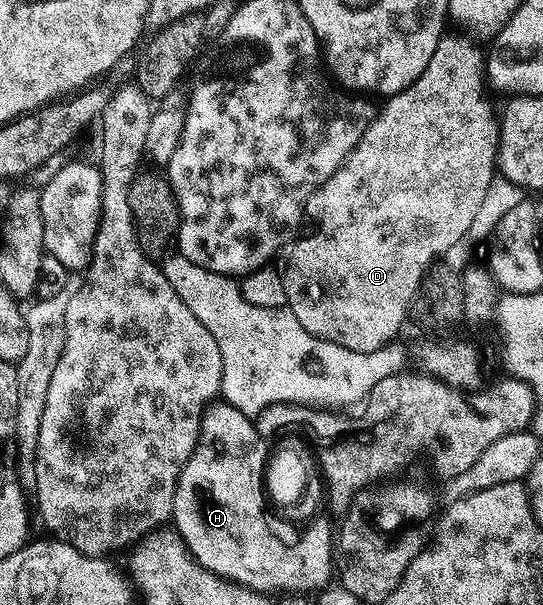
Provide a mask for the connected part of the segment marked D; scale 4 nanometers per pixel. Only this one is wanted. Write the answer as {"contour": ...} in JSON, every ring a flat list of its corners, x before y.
{"contour":[[443,36,435,48,435,56,431,56,431,64,403,92,392,95,385,106,385,111,378,113,363,140,349,154,348,160,341,165,340,170,320,186,316,193,309,198,308,205,305,206,305,213,310,219,321,218,317,222,317,234,309,234,298,237,296,241,288,247,287,255,289,259,285,262,285,270,281,274,283,287,286,288,286,307,293,313,295,320,303,324,311,336,322,338,328,342,339,344,343,348,351,348,351,352,375,352,379,348,390,345,393,338,401,330,405,318,410,317,413,298,417,295,417,290,421,286,421,280,425,276,425,271,433,265,435,259,444,254,451,244,462,241,473,230,471,220,475,217,475,212,479,209,479,204,483,201,483,196,490,187,497,165,497,147,501,144,501,127,495,117,495,110,485,103,485,90,487,91,487,79,485,77,485,63,483,54,472,46,474,43,468,39,449,38]]}

